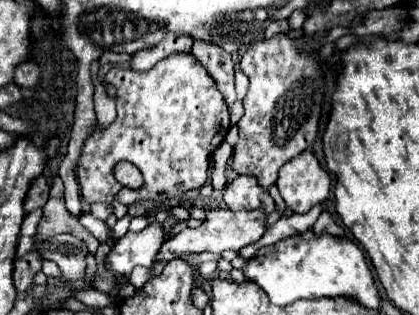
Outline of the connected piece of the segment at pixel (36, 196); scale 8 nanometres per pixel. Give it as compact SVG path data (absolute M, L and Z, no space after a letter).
M41 177L41 179L37 179L37 181L31 185L31 189L29 189L29 193L27 193L25 211L33 211L33 209L43 207L43 205L47 203L47 199L49 199L49 185L47 185L45 177Z

